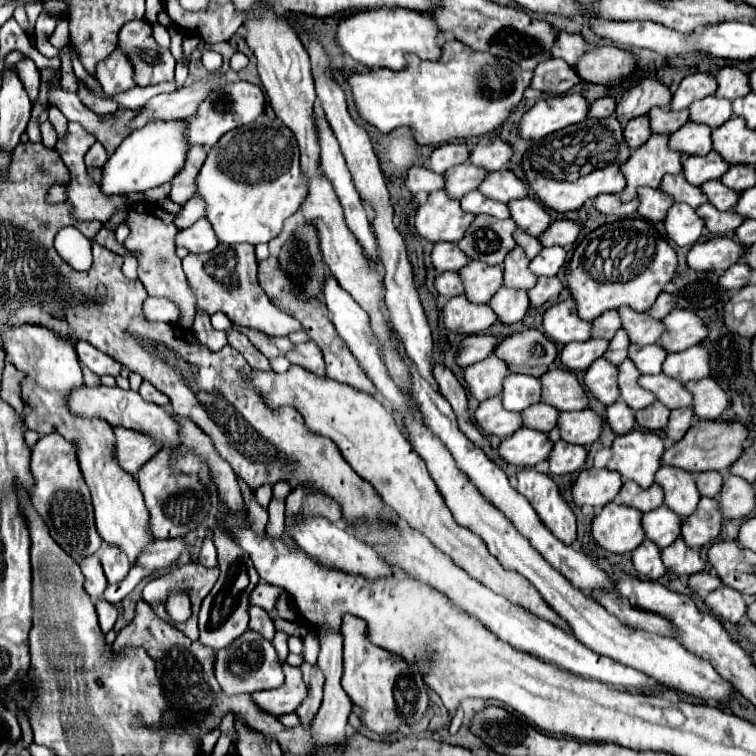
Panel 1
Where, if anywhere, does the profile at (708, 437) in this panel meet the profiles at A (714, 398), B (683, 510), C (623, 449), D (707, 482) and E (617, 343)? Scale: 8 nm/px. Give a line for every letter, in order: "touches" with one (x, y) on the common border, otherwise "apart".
A: touches (709, 418)
B: touches (680, 468)
C: touches (662, 456)
D: touches (711, 470)
E: apart

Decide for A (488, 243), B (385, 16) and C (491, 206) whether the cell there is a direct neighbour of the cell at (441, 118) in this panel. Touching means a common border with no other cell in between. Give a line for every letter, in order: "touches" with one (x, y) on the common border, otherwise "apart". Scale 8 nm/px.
A: apart
B: touches (413, 54)
C: apart

